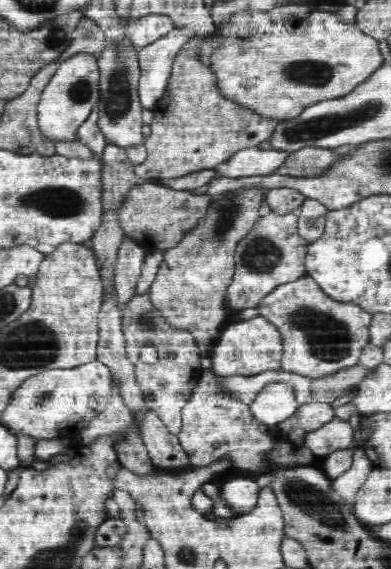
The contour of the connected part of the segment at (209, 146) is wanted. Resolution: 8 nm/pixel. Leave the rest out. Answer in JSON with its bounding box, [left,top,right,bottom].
[135,36,279,184]

